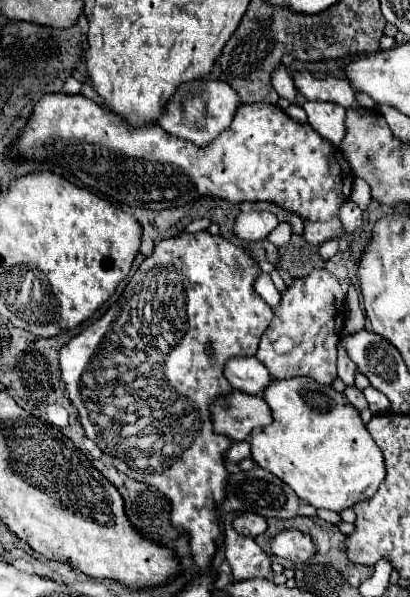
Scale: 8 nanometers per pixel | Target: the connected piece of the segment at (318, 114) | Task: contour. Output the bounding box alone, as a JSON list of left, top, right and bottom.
[302,102,344,146]

